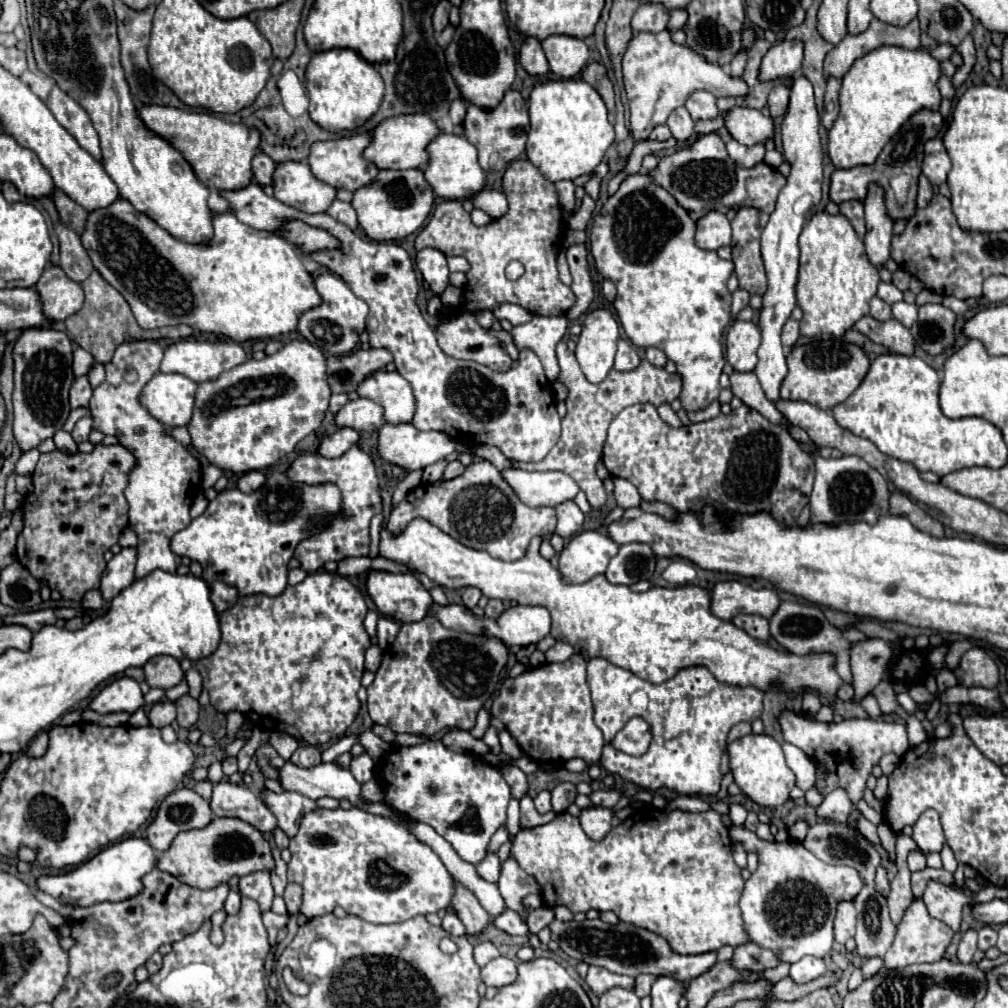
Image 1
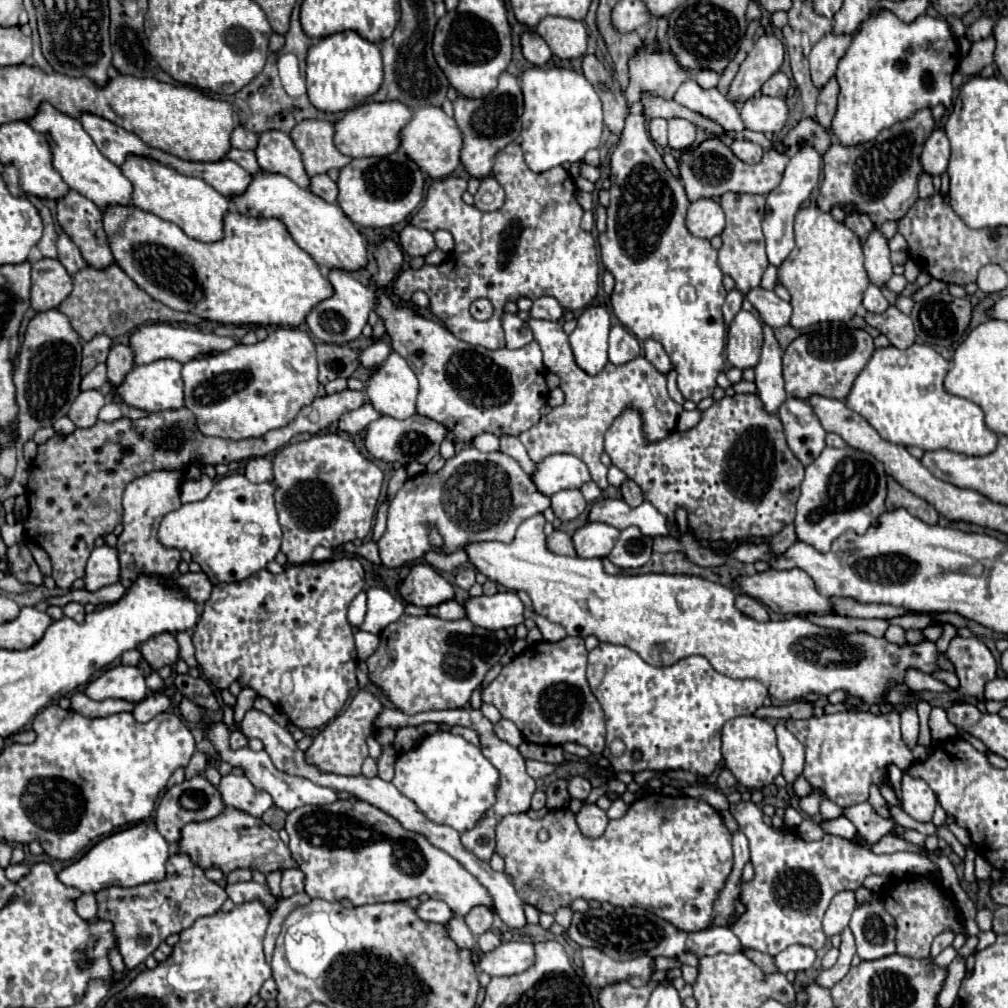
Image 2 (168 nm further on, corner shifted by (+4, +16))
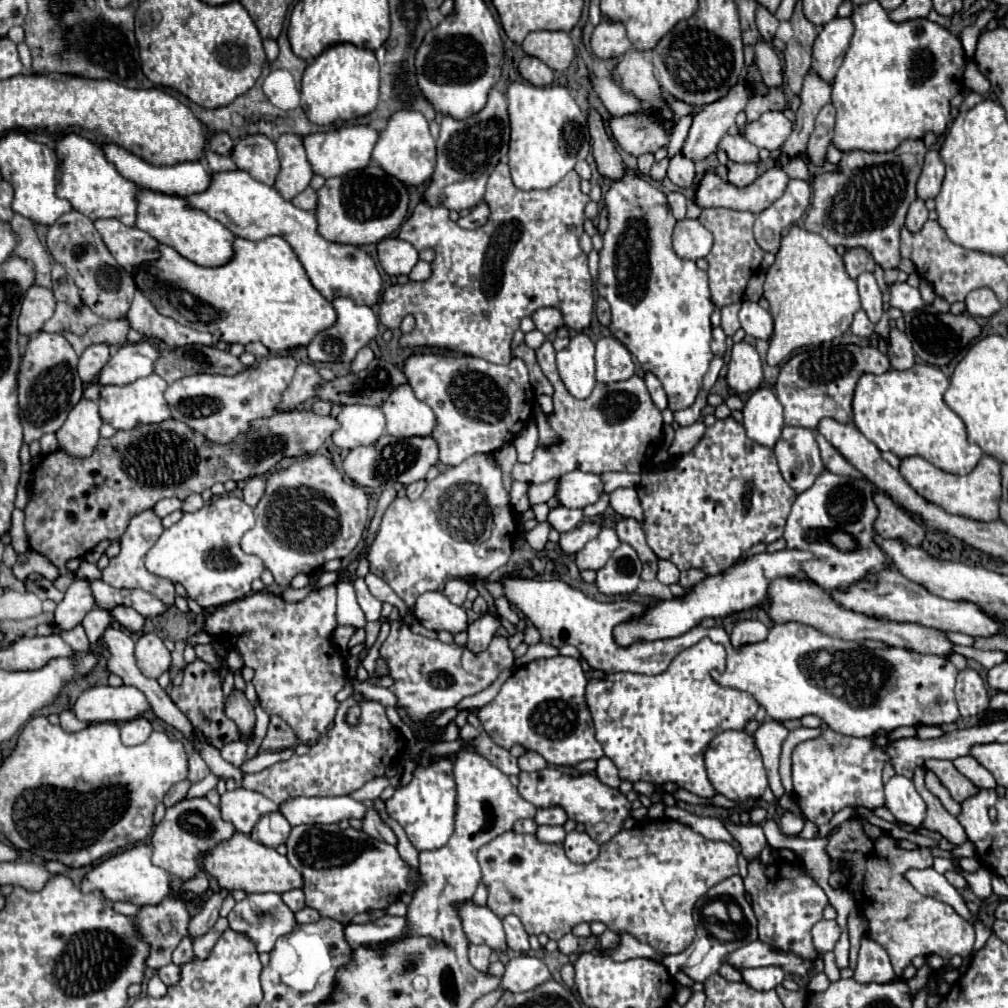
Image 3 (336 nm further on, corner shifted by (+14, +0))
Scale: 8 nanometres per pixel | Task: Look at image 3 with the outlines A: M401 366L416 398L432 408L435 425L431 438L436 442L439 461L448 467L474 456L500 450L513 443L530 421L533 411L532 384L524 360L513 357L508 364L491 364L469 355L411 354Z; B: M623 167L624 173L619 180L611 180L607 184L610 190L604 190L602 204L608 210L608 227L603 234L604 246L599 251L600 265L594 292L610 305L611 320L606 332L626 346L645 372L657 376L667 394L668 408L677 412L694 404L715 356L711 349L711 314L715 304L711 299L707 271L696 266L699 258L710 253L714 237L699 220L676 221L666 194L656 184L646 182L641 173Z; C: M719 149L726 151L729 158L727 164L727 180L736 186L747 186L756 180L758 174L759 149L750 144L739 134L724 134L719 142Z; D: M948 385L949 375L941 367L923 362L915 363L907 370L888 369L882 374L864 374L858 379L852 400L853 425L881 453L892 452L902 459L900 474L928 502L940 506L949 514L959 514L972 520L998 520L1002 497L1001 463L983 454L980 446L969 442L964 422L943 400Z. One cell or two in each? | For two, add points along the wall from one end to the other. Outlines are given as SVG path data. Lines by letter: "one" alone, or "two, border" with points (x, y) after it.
A: one
B: two, border (677, 221), (673, 227), (671, 237), (673, 251), (681, 257), (695, 261)
C: two, border (729, 161), (743, 162), (756, 163)
D: two, border (983, 454), (975, 466), (964, 474), (945, 471), (919, 455), (902, 459)

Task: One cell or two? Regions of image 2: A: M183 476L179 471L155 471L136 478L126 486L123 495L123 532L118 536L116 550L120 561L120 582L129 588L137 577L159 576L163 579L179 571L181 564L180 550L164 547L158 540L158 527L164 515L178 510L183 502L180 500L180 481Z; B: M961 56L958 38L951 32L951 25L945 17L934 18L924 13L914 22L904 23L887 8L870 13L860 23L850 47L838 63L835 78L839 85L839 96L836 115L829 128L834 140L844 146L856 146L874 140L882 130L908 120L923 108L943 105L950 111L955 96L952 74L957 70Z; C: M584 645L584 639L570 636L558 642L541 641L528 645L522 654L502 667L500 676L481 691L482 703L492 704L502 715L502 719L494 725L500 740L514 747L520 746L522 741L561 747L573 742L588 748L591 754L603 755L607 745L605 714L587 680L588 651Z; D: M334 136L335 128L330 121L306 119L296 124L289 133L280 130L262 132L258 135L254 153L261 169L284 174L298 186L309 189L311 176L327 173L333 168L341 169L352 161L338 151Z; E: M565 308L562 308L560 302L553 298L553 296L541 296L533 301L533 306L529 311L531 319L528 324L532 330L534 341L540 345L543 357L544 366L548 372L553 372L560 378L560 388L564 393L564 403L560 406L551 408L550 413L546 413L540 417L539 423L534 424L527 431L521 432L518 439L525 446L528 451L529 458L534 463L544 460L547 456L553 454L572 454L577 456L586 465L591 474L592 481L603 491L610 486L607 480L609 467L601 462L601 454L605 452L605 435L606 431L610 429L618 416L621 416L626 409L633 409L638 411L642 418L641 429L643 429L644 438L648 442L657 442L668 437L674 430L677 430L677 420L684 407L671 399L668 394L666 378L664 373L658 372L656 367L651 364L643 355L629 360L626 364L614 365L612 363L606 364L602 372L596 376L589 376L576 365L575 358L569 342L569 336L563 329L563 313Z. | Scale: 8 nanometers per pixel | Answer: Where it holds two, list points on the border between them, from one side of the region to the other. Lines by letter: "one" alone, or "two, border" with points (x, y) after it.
A: one
B: one
C: two, border (502, 719), (509, 719), (517, 727), (524, 740)
D: two, border (289, 133), (293, 145), (299, 153), (303, 167), (310, 176)
E: two, border (531, 318), (546, 319), (561, 321)

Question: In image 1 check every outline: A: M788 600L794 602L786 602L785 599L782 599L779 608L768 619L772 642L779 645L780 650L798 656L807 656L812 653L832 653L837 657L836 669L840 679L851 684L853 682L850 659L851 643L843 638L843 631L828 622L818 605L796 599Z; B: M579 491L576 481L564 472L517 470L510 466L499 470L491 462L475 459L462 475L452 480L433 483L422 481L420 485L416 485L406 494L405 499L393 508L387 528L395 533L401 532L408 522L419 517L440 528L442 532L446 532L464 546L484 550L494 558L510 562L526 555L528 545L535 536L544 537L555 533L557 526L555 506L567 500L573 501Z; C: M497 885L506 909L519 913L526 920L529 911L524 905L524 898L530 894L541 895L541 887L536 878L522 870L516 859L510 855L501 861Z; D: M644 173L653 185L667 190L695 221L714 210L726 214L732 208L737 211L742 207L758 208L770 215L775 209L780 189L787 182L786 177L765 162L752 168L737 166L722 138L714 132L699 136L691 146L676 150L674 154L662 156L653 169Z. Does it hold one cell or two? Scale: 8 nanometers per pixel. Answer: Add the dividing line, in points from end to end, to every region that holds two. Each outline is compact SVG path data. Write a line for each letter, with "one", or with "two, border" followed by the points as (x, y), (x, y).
A: one
B: two, border (499, 470), (502, 478), (523, 503), (534, 507), (550, 506), (554, 509)
C: one
D: one

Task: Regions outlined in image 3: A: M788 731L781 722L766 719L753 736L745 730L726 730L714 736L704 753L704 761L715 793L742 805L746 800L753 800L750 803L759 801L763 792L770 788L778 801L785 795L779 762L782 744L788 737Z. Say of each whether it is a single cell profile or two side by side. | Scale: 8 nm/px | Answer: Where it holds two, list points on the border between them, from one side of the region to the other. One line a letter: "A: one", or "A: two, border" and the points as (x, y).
A: two, border (753, 736), (754, 746), (761, 756), (769, 787)

